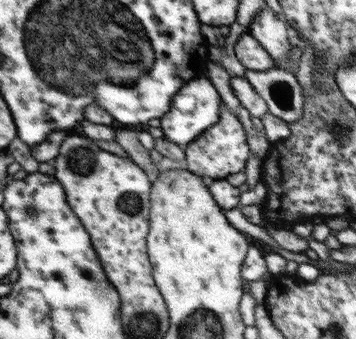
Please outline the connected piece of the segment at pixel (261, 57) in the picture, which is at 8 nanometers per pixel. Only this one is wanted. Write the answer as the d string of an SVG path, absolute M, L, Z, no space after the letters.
M248 32L239 36L235 45L237 59L248 69L264 72L275 67L270 53Z

